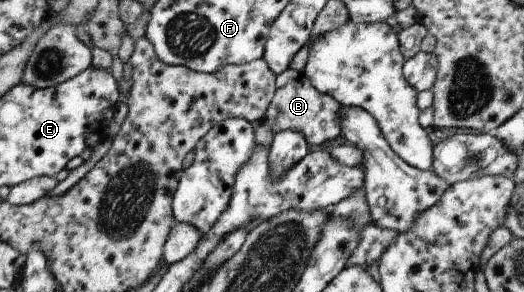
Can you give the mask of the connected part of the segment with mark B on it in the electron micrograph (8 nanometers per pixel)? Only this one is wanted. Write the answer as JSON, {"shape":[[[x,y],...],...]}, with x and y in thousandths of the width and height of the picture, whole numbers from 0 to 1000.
{"shape":[[[548,233],[525,260],[521,332],[510,363],[500,425],[510,428],[519,455],[532,449],[571,449],[586,490],[613,497],[616,483],[639,476],[649,462],[647,356],[634,332],[609,318],[584,271],[578,247]]]}

